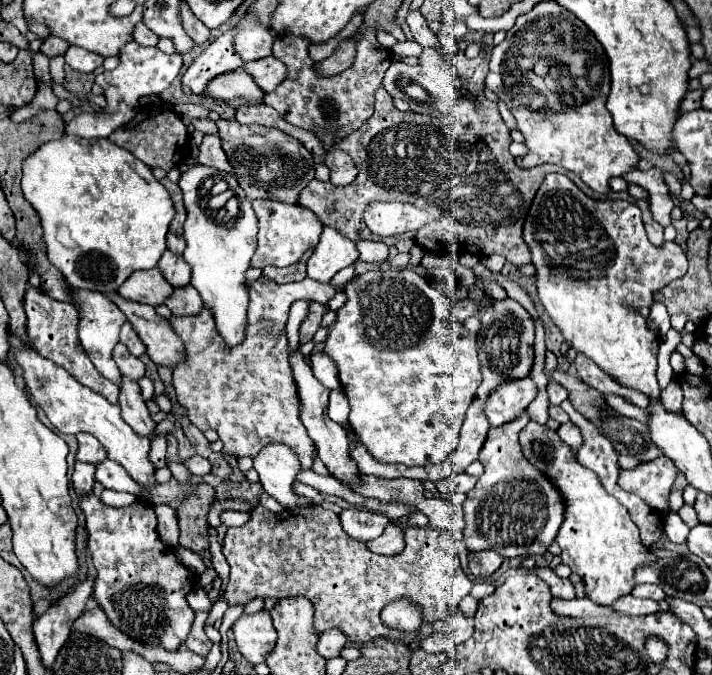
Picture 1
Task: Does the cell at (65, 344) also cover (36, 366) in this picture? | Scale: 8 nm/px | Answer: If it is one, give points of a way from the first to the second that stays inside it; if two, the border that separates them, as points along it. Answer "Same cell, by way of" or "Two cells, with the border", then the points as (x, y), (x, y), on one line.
Two cells, with the border (31, 344), (42, 357), (46, 357), (46, 359), (53, 361), (58, 367), (66, 369), (82, 385), (103, 395), (110, 403), (118, 404)

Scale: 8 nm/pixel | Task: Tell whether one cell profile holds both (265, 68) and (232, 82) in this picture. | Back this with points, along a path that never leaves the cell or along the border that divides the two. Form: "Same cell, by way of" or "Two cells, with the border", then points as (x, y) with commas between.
Two cells, with the border (242, 68), (249, 76), (252, 76), (252, 79), (256, 81), (256, 85), (259, 85), (265, 94)

